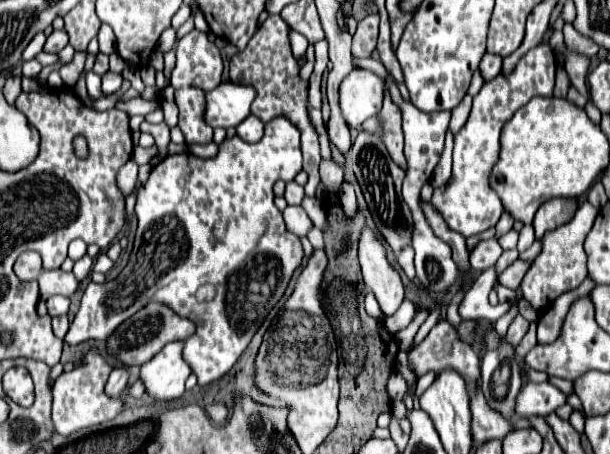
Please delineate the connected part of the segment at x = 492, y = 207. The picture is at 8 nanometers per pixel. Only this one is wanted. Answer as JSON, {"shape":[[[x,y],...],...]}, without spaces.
{"shape":[[[549,43],[531,49],[519,63],[517,69],[509,77],[495,77],[487,81],[481,91],[473,97],[473,109],[467,123],[455,135],[453,147],[453,173],[451,179],[433,191],[431,205],[445,219],[447,227],[461,233],[463,237],[479,235],[489,227],[495,227],[503,213],[503,205],[495,189],[491,187],[491,169],[499,161],[501,151],[501,131],[503,125],[513,117],[513,113],[523,107],[529,99],[543,95],[551,97],[555,85],[555,53]]]}

